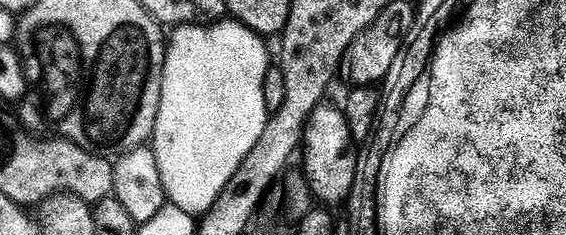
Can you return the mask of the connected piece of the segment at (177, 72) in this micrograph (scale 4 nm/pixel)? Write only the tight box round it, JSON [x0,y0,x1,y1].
[151,20,271,216]

